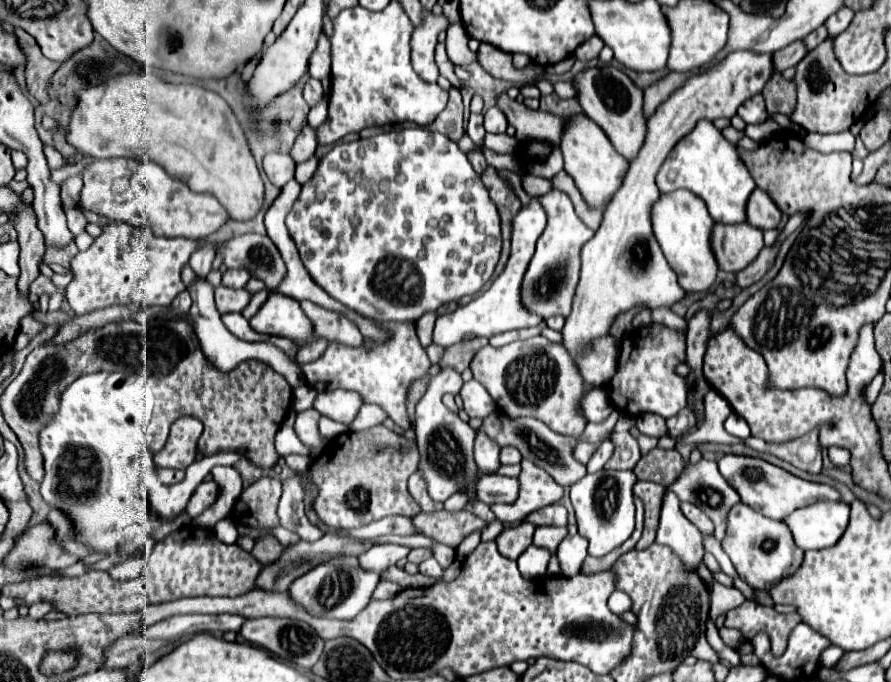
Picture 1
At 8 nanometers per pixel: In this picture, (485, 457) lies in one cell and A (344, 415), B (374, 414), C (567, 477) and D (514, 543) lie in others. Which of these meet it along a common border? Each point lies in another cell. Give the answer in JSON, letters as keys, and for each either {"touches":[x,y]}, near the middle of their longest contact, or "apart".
{"A":"apart","B":"apart","C":{"touches":[490,438]},"D":"apart"}

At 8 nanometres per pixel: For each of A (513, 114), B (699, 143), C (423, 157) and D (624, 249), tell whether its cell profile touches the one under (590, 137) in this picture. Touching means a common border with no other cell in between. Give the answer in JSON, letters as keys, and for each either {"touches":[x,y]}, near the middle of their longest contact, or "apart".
{"A":{"touches":[563,131]},"B":"apart","C":"apart","D":{"touches":[619,187]}}

